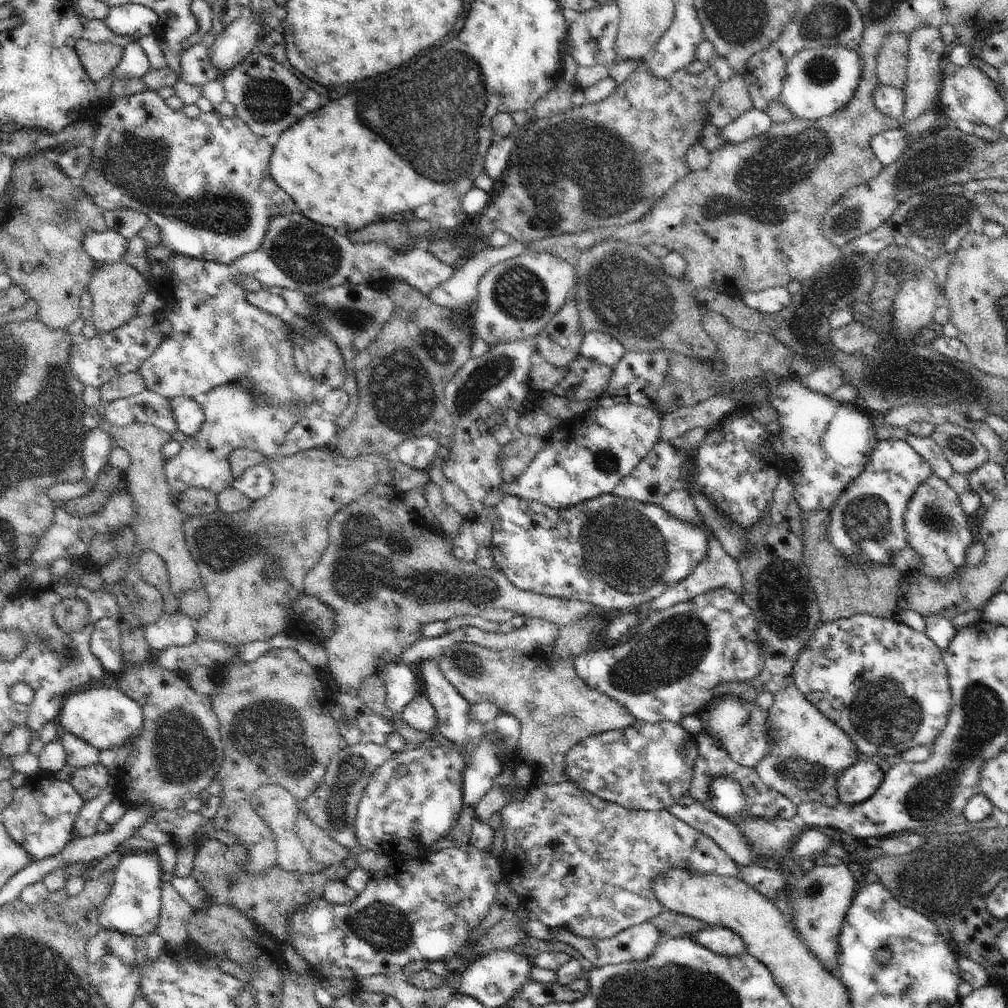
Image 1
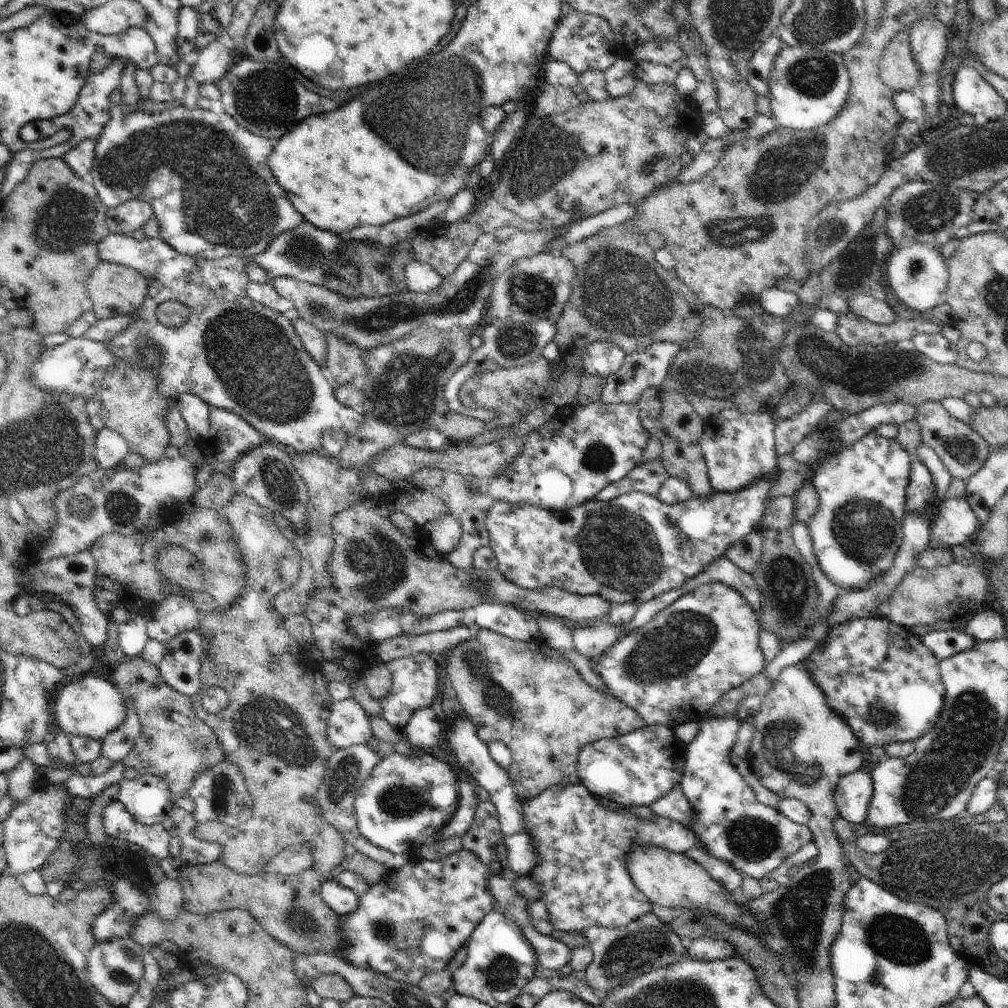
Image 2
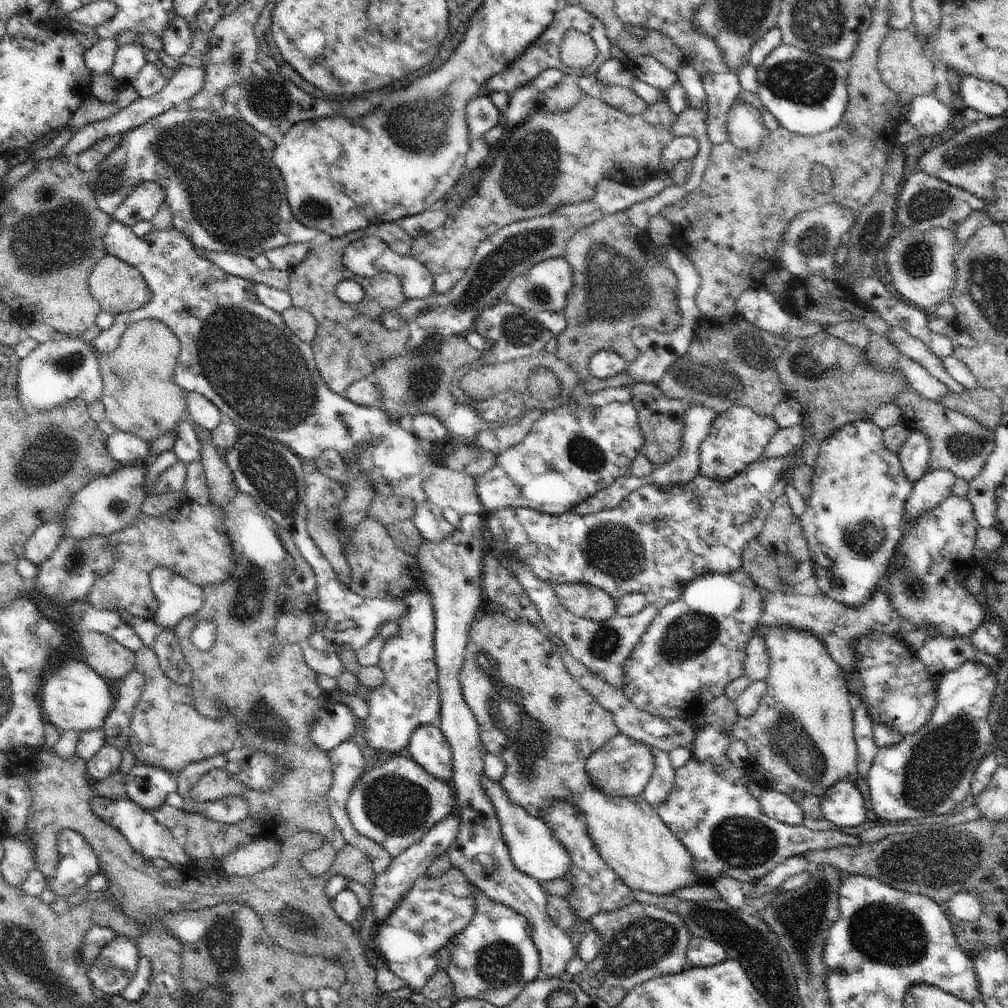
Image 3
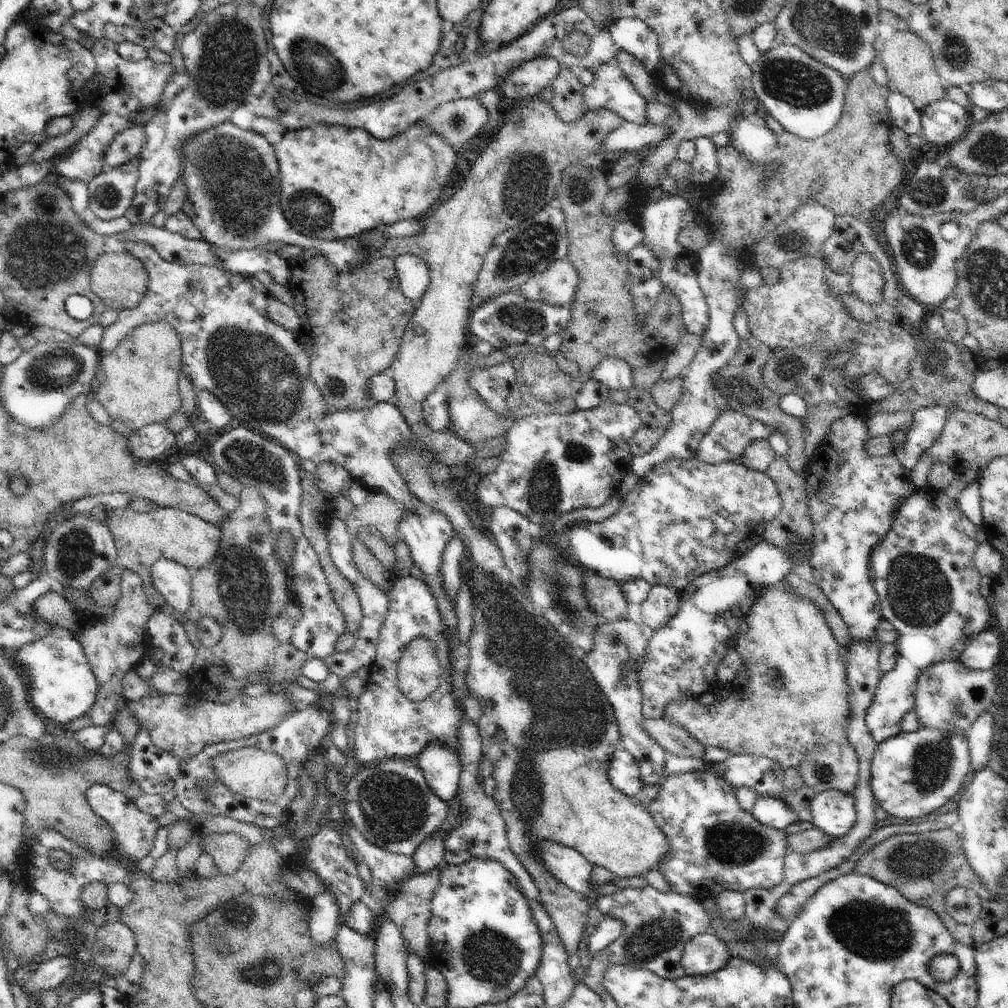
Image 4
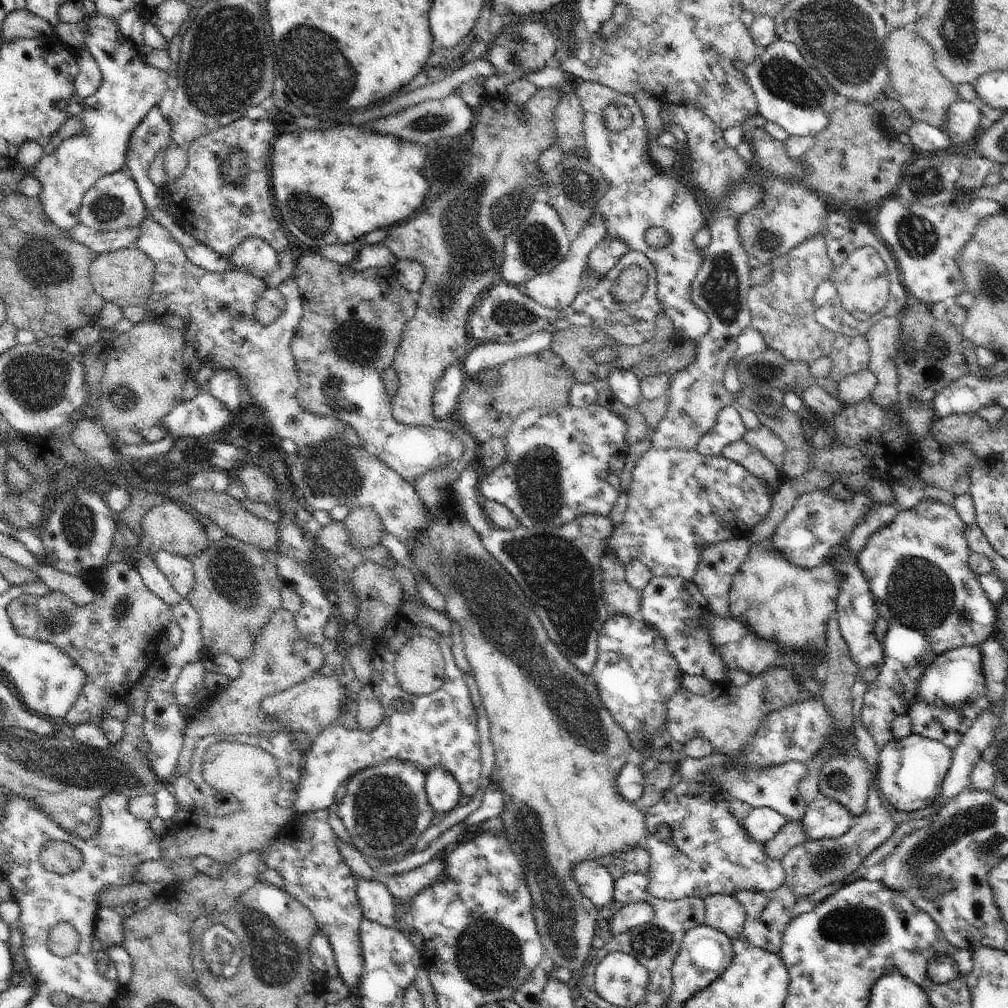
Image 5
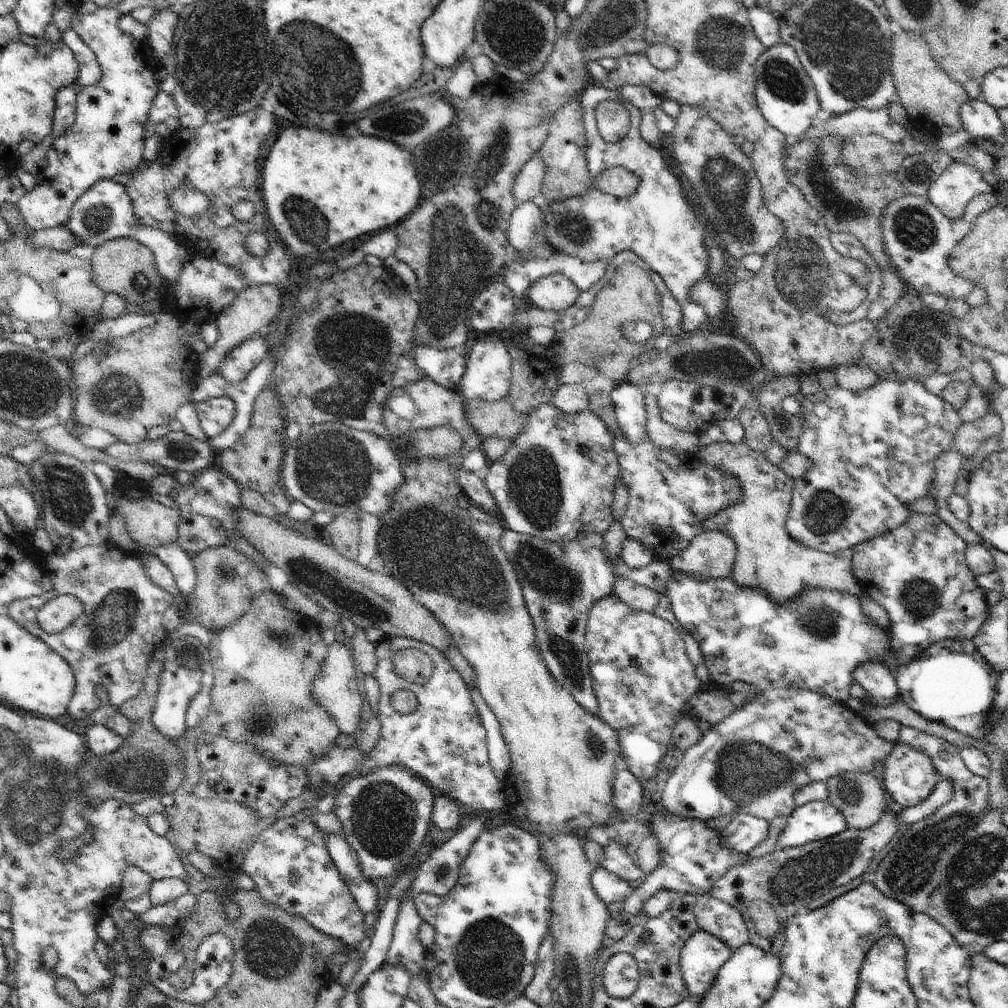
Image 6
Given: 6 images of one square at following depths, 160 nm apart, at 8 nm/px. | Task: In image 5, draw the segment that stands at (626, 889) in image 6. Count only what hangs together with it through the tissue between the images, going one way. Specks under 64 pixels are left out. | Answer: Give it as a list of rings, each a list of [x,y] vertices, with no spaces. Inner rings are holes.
[[[594,860],[576,863],[572,876],[582,894],[588,897],[596,908],[601,908],[617,898],[613,894],[615,880],[609,870]]]

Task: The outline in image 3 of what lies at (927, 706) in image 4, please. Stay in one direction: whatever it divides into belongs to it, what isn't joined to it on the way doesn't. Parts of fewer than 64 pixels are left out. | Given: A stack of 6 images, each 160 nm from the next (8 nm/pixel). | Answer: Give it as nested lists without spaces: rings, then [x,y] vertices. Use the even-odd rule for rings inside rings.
[[[936,636],[936,638],[927,639],[916,654],[920,662],[924,664],[924,668],[927,669],[928,678],[936,684],[936,690],[940,686],[940,680],[948,672],[962,668],[962,664],[968,660],[986,664],[992,670],[992,674],[999,677],[999,672],[996,670],[999,662],[996,657],[986,654],[984,650],[976,650],[972,646],[971,636],[964,636],[964,638]]]

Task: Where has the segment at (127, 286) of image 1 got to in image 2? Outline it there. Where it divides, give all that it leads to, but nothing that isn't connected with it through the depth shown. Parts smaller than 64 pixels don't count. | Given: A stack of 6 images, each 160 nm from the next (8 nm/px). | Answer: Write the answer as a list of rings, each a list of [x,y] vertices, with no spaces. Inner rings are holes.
[[[101,261],[88,278],[86,289],[98,321],[136,313],[147,300],[149,283],[135,269],[114,262]]]

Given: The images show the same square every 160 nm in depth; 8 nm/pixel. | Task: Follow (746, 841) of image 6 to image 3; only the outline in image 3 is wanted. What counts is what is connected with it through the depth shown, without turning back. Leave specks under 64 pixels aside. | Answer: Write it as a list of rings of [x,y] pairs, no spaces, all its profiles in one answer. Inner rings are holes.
[[[766,789],[758,798],[758,804],[768,818],[788,824],[788,826],[802,825],[804,817],[802,808],[785,793]]]

